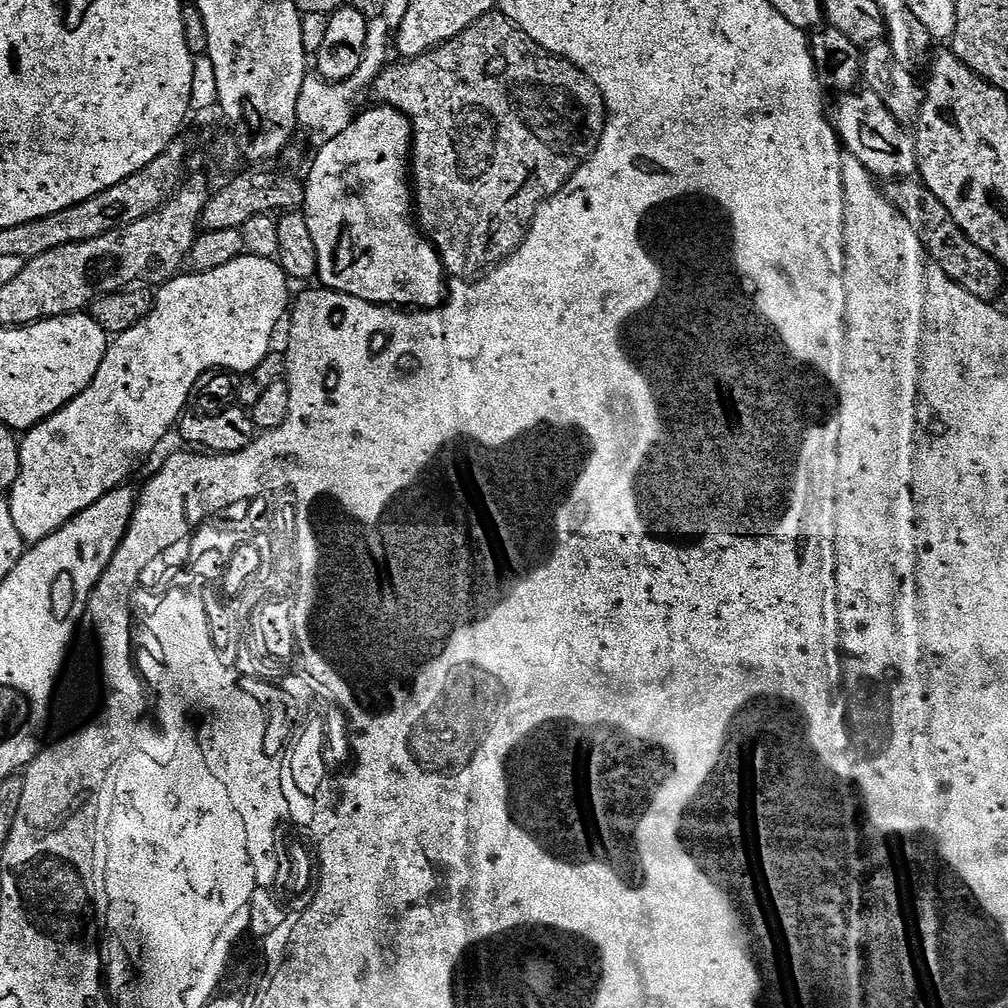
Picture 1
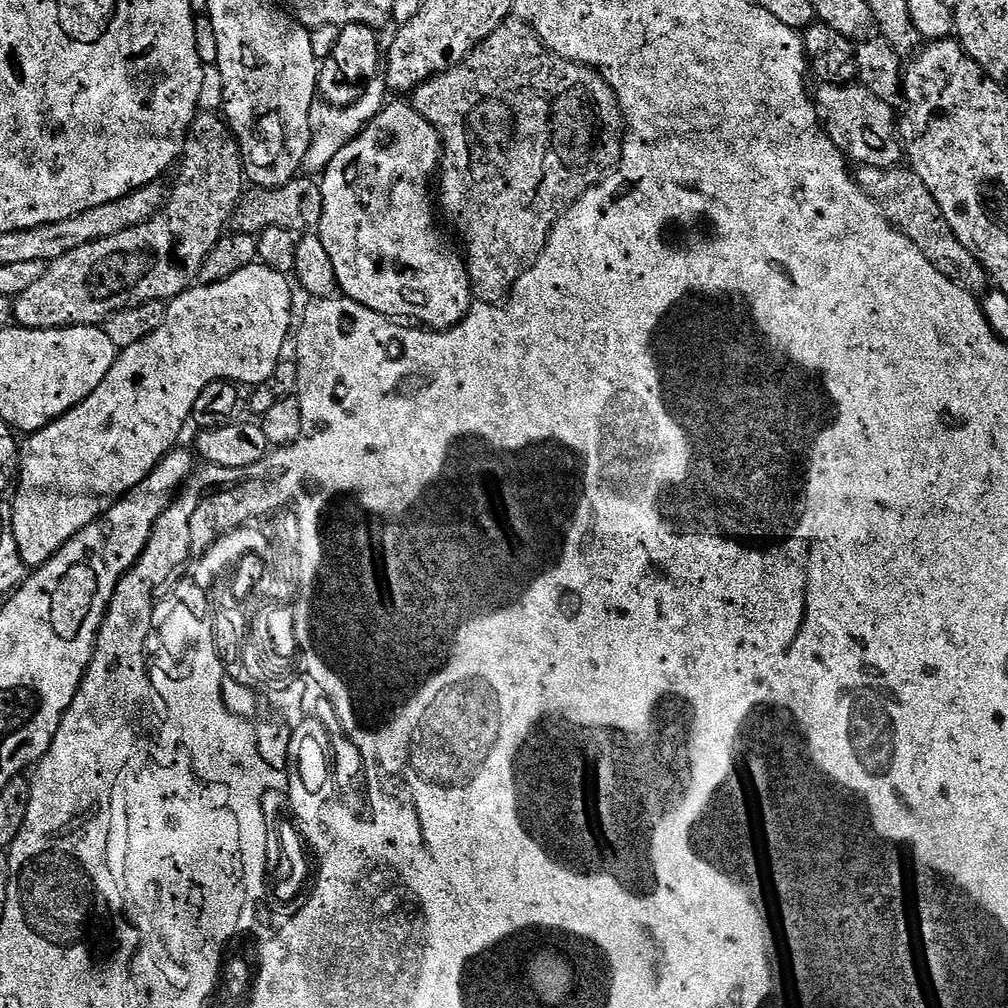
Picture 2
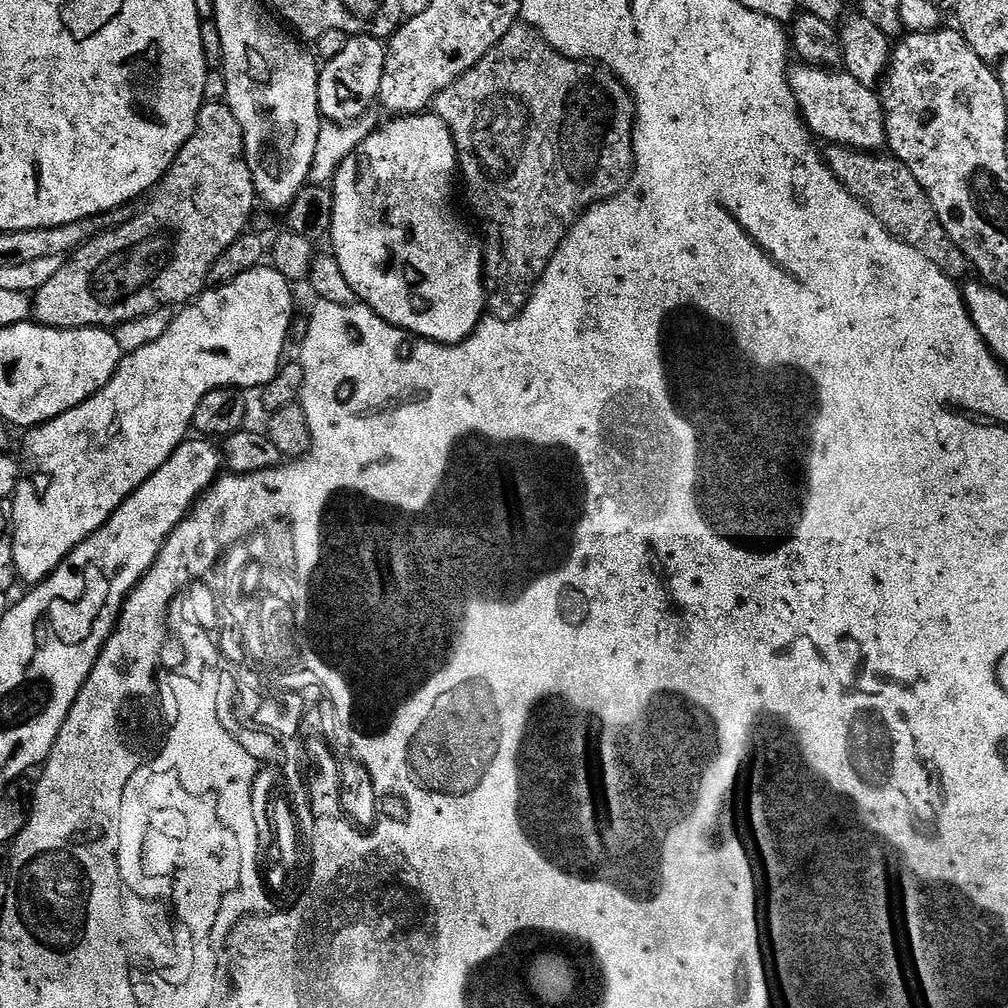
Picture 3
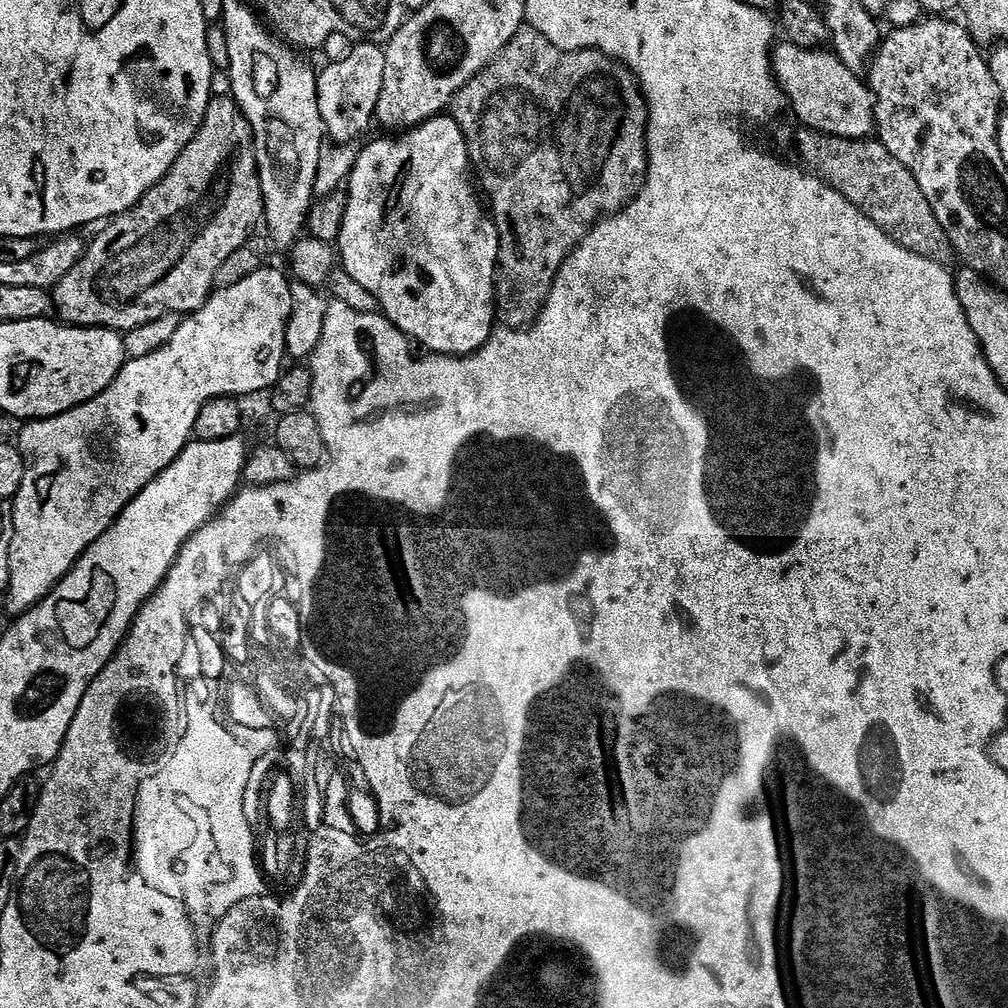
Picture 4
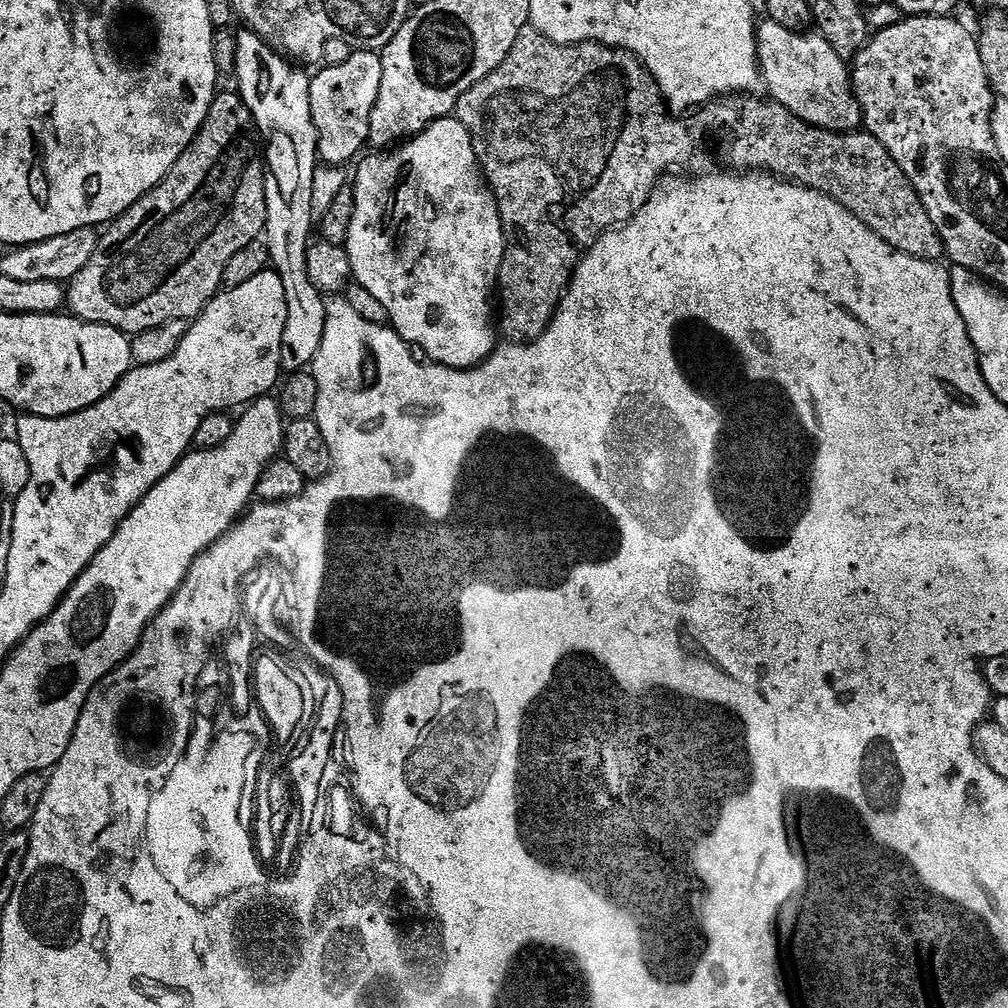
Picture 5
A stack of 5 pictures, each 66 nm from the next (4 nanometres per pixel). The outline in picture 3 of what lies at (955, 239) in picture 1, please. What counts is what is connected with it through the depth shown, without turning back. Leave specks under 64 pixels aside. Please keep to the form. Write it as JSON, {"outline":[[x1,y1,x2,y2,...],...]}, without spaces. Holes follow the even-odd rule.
{"outline":[[832,146,827,150,829,151,826,152,828,169,840,179,842,186,851,196,858,198,871,210,874,218,878,218,878,222,891,236,896,236,902,242,906,242,910,248,915,250,917,256,924,257,927,263,938,266,938,270,942,270,950,277,961,278,960,276,970,272,966,254,962,254,962,250,953,242,950,234,946,234,946,230,926,194,926,190,922,190,918,178,914,178,914,174,910,174,910,170,902,161,888,154,860,152,857,148]]}

